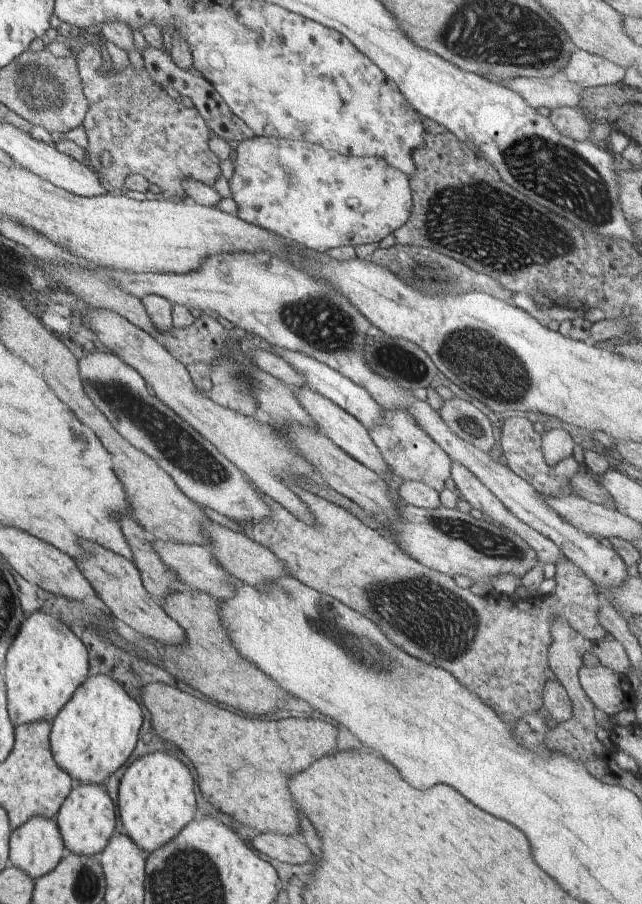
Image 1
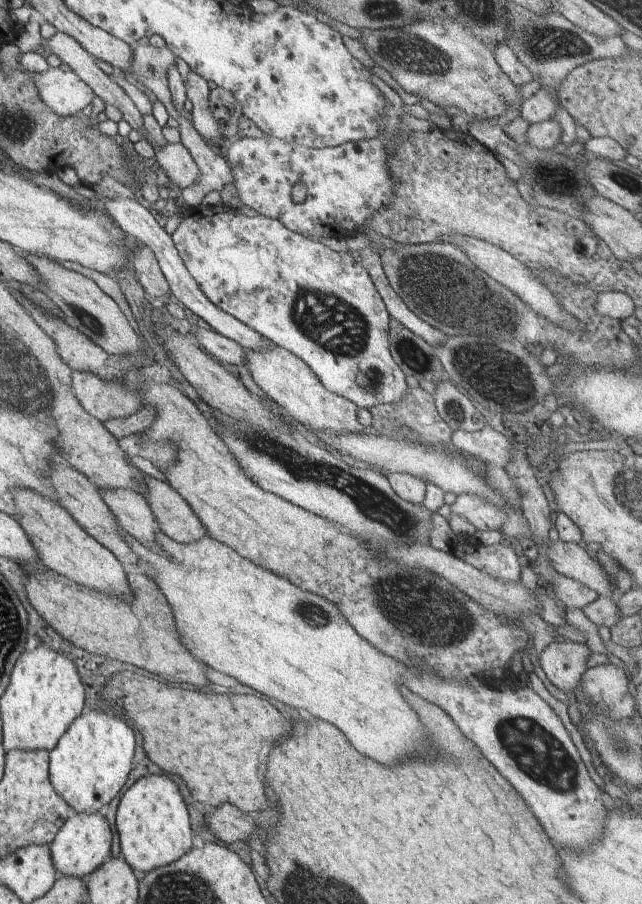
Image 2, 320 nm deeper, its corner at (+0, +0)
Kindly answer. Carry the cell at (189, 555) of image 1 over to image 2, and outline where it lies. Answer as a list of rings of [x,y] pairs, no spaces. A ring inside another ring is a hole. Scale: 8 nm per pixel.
[[[97,487],[102,500],[113,513],[114,520],[143,545],[158,548],[155,534],[159,528],[149,504],[140,491],[134,489],[103,489]]]

